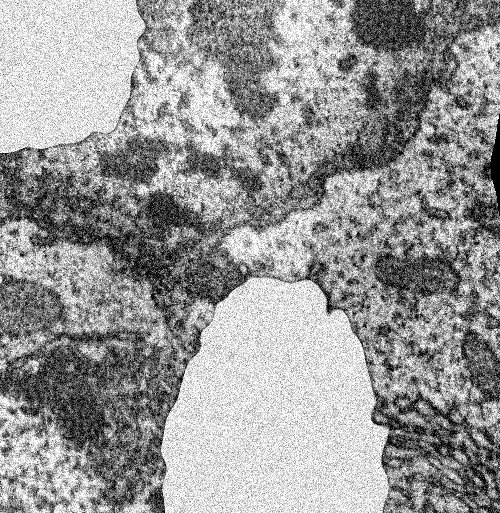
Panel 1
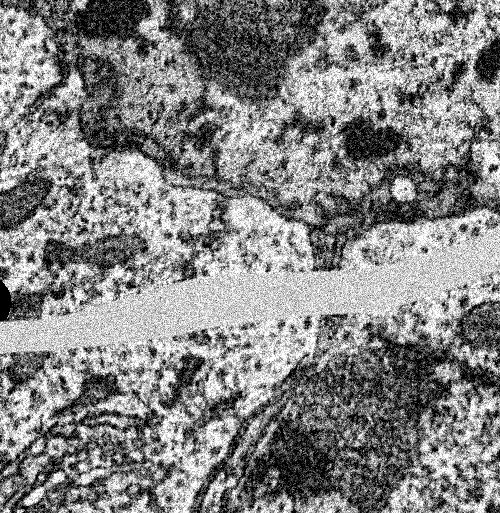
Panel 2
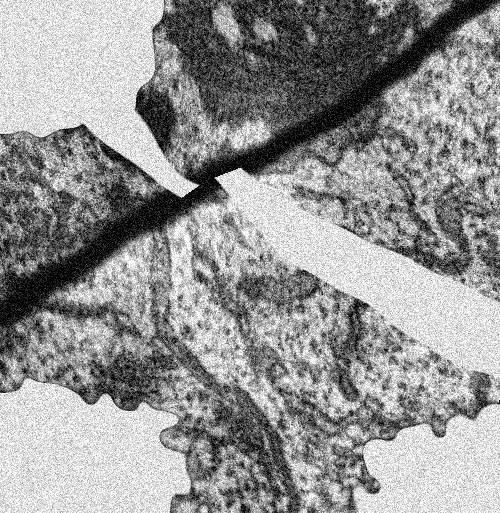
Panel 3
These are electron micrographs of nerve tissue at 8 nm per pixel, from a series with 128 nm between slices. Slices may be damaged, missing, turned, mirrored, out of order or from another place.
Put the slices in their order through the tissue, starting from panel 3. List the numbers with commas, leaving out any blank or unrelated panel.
3, 2, 1

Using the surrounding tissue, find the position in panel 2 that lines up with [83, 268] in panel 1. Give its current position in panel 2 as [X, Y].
[412, 249]

